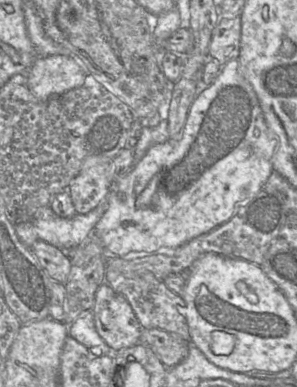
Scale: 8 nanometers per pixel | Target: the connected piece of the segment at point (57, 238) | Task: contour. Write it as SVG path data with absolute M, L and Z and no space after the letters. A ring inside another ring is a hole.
M105 198L87 214L76 213L71 218L62 218L56 215L50 206L44 206L35 212L32 223L39 239L68 251L75 249L94 232L96 224L107 208L108 201Z

